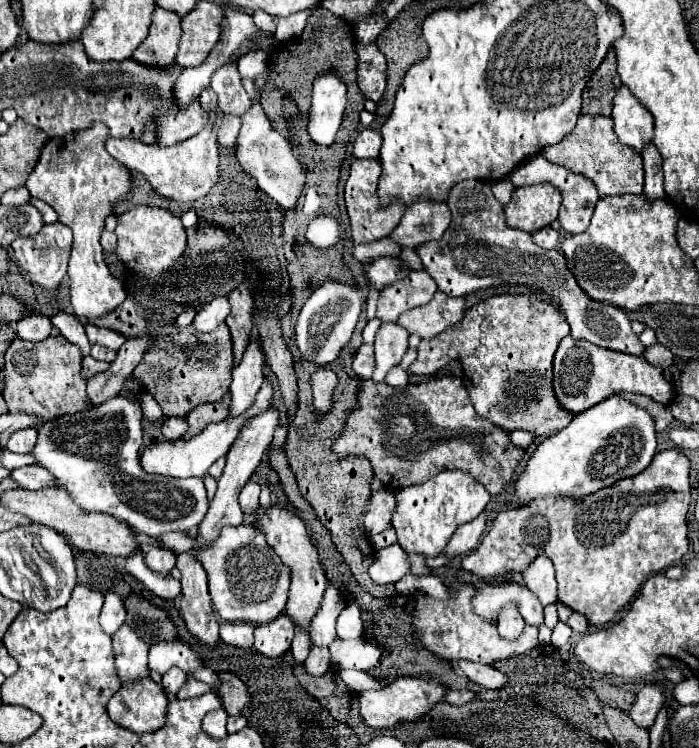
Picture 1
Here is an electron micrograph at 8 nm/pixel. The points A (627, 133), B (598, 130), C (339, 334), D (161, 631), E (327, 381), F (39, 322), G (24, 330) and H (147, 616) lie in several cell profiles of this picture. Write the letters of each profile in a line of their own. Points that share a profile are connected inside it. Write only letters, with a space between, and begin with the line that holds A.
A
B
C
D H
E
F G

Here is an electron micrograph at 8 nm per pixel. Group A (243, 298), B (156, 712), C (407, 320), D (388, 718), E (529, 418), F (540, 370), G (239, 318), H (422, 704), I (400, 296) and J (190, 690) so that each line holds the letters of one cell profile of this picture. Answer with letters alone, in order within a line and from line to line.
A G
B
C
D H
E F
I
J

